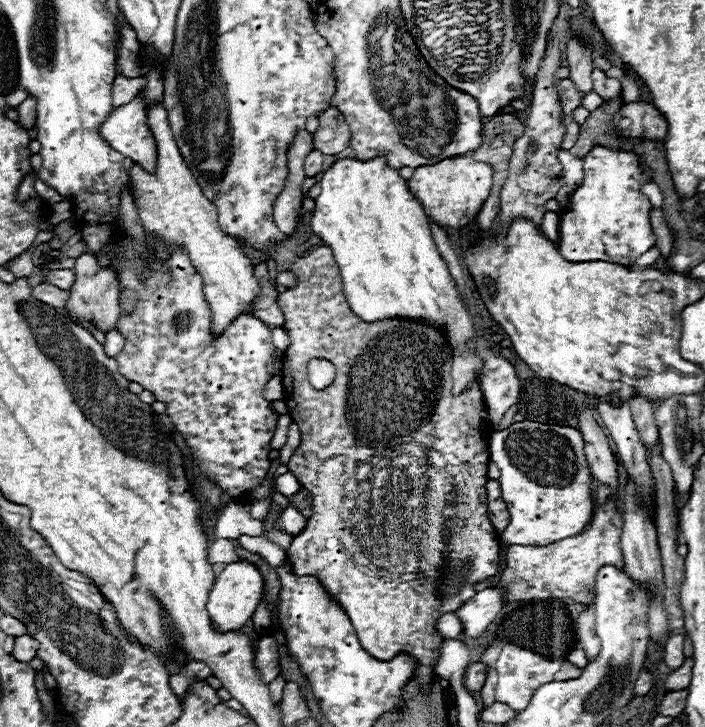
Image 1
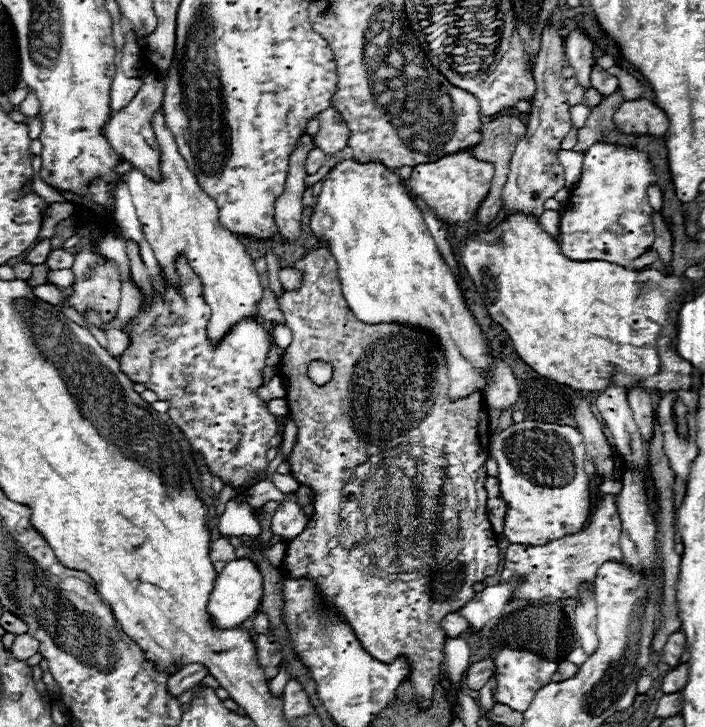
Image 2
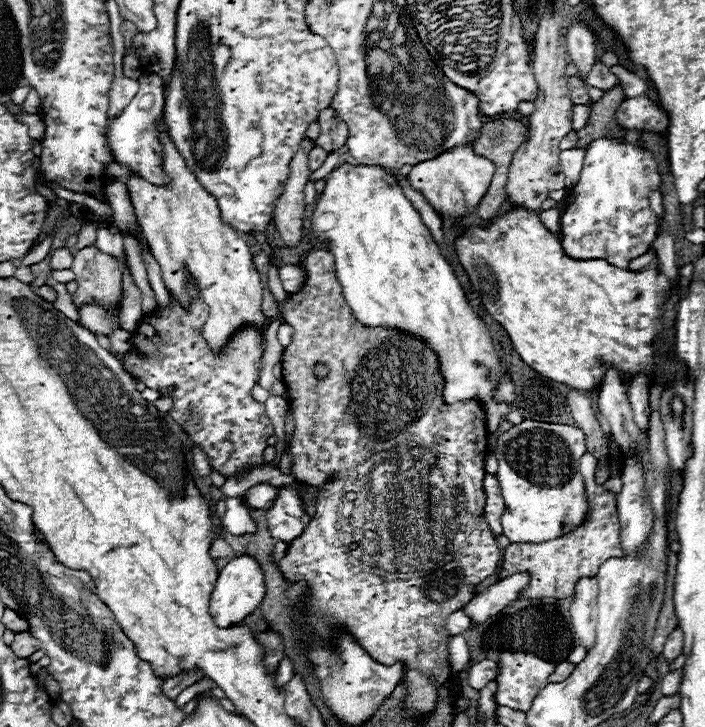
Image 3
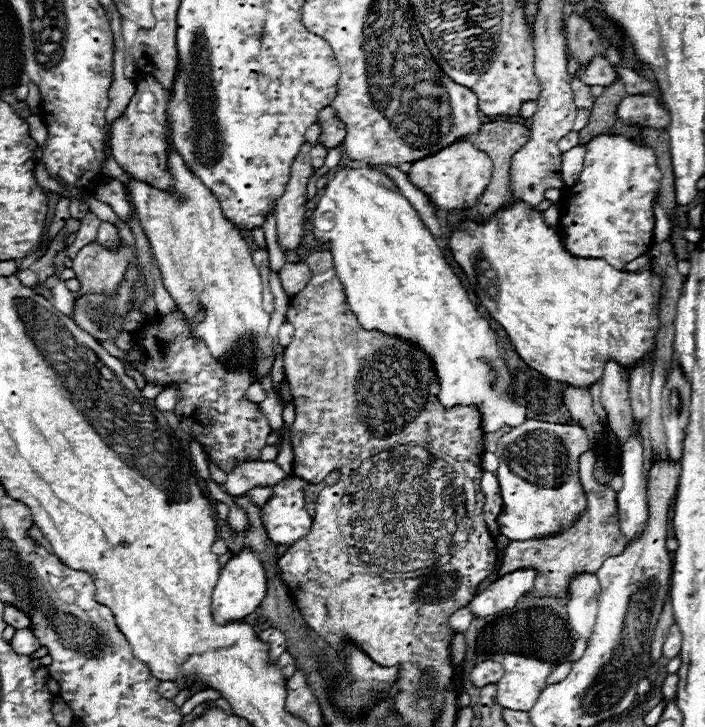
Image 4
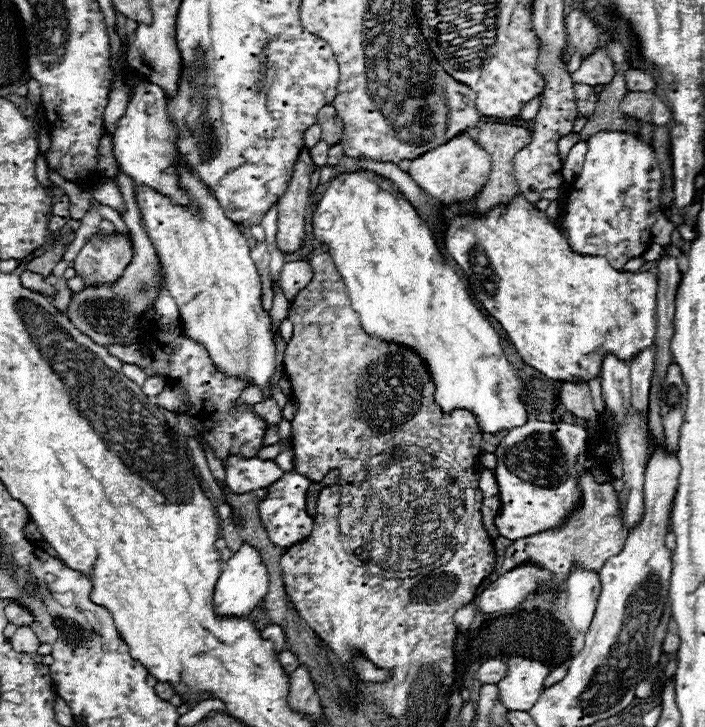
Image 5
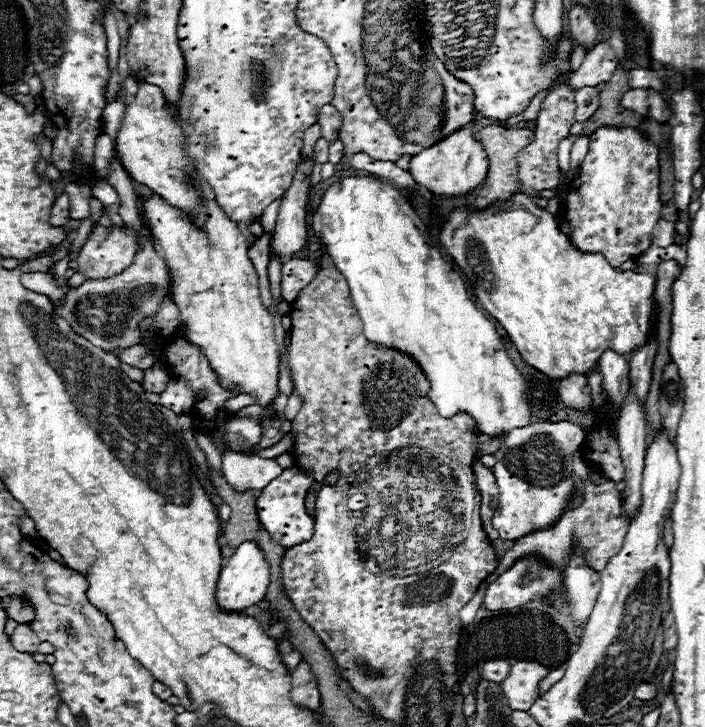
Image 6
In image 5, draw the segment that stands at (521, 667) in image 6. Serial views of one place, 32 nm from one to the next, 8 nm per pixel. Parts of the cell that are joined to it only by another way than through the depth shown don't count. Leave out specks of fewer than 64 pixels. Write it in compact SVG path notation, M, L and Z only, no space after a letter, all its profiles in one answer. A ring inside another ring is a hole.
M508 656L506 668L506 676L498 682L500 702L508 710L530 710L542 692L550 668L538 660L520 656Z

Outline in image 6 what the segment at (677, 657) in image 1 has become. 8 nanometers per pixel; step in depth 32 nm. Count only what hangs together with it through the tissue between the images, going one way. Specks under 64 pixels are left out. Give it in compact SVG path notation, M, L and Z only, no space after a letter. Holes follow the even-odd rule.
M668 612L664 616L664 650L674 650L678 644L678 634L674 630L674 618Z

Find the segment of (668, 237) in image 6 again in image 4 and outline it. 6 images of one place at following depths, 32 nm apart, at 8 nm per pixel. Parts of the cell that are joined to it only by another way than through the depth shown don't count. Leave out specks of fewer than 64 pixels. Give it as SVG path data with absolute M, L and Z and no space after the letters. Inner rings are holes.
M654 198L652 201L653 211L655 219L656 219L656 236L654 236L654 240L658 242L658 240L664 240L664 238L668 238L670 236L670 221L668 220L666 213L663 208L658 206L658 198Z

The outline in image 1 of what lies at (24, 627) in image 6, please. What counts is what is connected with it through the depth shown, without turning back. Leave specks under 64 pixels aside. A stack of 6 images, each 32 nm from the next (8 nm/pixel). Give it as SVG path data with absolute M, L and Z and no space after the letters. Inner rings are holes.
M24 634L24 636L16 638L16 646L14 646L14 654L12 656L18 662L28 662L28 660L32 660L36 656L36 650L38 650L38 642L32 636Z

